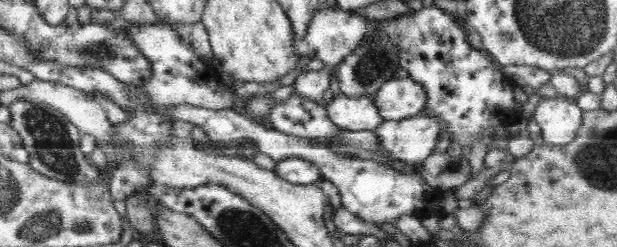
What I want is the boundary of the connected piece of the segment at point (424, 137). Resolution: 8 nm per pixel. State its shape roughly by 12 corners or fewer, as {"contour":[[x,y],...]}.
{"contour":[[418,115],[383,120],[374,131],[395,159],[420,164],[444,122]]}

